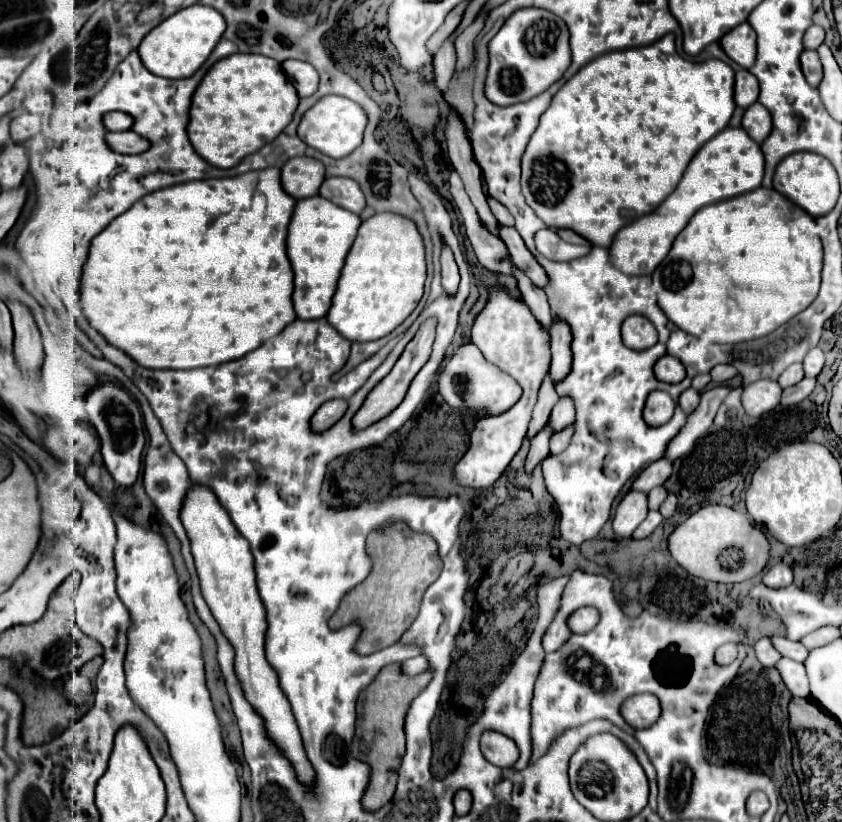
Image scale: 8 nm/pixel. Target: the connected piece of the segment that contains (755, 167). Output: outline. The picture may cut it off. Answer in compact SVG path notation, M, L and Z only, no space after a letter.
M725 128L709 142L705 142L689 162L677 188L659 204L649 216L641 216L617 232L609 246L611 264L629 276L651 274L669 254L675 236L685 228L689 218L703 206L727 200L761 186L763 180L763 152L743 128Z

